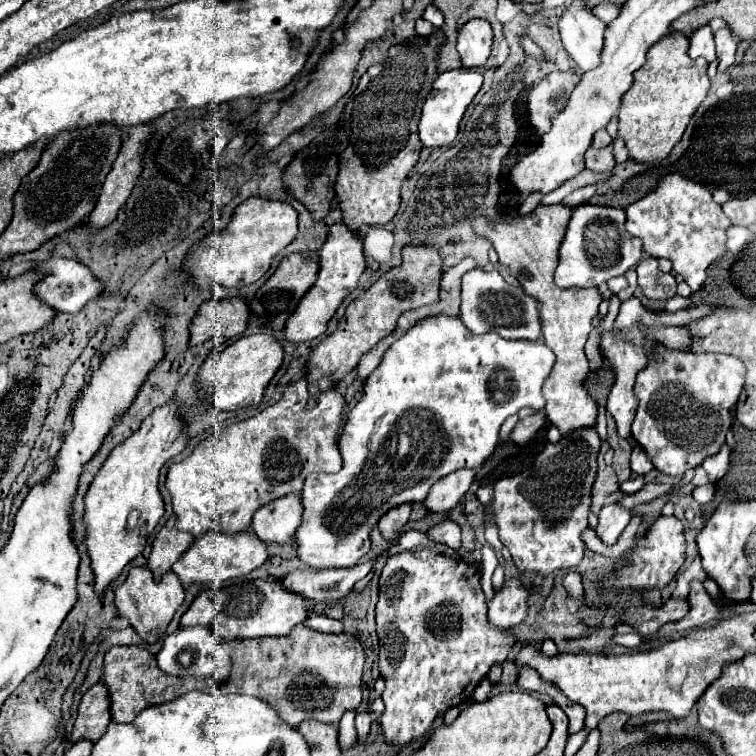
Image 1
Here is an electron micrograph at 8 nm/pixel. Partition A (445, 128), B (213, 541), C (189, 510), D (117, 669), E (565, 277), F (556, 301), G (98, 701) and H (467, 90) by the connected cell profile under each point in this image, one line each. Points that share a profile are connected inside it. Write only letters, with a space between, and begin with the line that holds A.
A H
B
C
D
E
F
G

